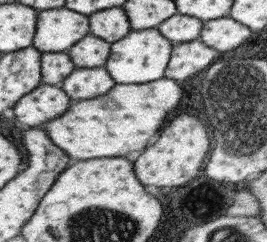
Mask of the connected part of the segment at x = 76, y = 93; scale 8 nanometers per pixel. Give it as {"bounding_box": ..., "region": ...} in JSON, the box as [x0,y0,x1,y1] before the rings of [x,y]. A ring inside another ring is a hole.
{"bounding_box":[59,67,113,100],"region":[[[74,67],[59,87],[69,98],[83,100],[83,98],[95,98],[105,94],[113,84],[113,80],[105,72],[104,67]]]}

